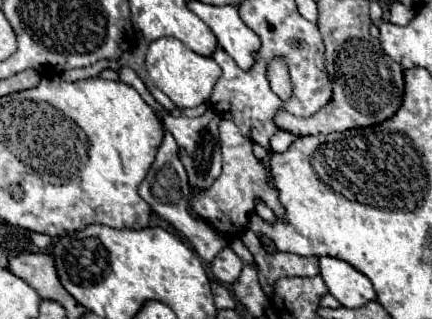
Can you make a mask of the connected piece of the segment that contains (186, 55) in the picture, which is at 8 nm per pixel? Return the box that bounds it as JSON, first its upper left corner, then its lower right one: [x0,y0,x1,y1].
[145,37,221,109]

